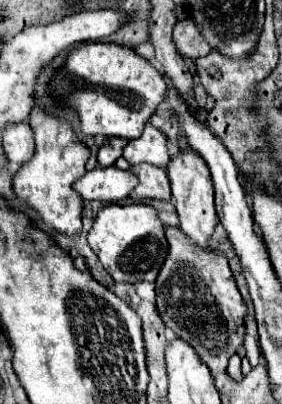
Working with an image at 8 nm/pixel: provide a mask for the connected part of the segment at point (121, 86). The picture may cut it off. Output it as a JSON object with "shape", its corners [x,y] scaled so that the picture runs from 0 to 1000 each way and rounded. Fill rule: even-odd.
{"shape":[[[312,104],[255,119],[227,149],[227,163],[191,178],[191,198],[177,203],[184,243],[234,243],[220,248],[270,287],[284,292],[284,317],[298,337],[426,337],[447,347],[475,347],[504,332],[511,307],[553,277],[560,257],[582,248],[582,188],[489,139],[468,119],[426,109],[376,109],[376,104]]]}

